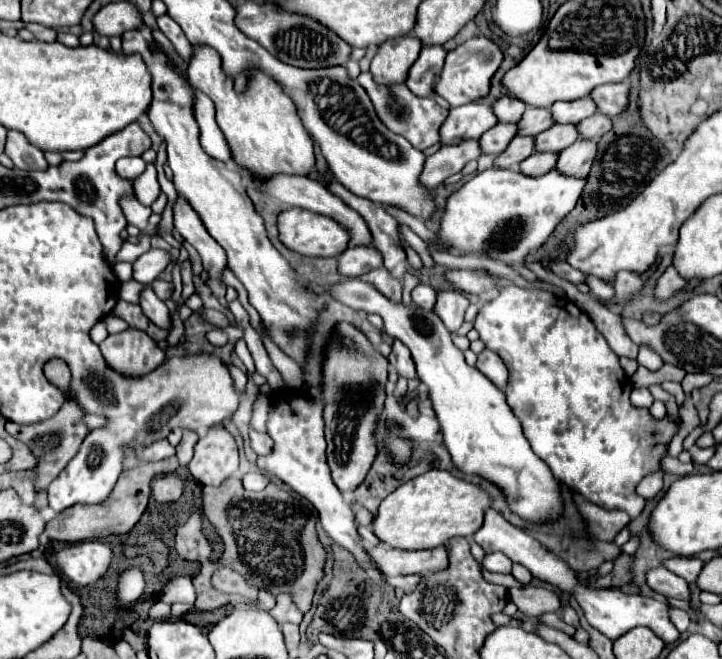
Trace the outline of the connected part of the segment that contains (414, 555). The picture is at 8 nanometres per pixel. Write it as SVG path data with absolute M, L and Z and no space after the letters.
M378 544L368 554L386 578L408 576L408 574L426 574L426 572L436 572L436 570L442 570L448 566L446 546L408 552L408 550Z

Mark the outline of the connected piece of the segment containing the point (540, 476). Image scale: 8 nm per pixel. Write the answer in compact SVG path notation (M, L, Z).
M360 278L330 284L326 286L326 292L356 312L378 314L384 320L384 332L408 346L418 378L430 388L430 400L434 404L446 448L454 464L464 474L478 474L494 482L504 492L510 508L528 522L554 520L562 512L558 482L550 468L532 452L520 428L520 420L516 420L506 404L506 394L480 370L466 364L464 354L452 342L452 332L448 332L434 312L416 304L392 302Z

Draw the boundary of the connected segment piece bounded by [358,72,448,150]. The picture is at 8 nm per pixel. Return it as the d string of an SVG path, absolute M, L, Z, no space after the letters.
M370 72L360 74L358 82L368 92L378 118L382 120L382 124L388 130L392 130L394 134L404 136L418 150L426 150L426 148L430 148L430 146L434 146L434 144L440 142L440 126L444 124L444 118L448 116L446 108L440 108L430 98L420 98L420 96L412 94L406 84L392 84L392 86L378 84L378 82L374 82L374 78L372 78Z

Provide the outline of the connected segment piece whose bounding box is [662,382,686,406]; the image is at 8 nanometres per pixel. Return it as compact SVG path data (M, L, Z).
M662 382L662 388L676 398L676 404L678 404L678 406L684 404L686 396L684 396L684 390L682 390L682 386L680 386L678 382Z

